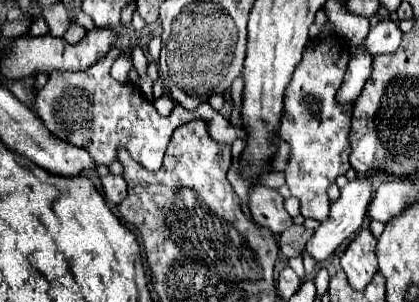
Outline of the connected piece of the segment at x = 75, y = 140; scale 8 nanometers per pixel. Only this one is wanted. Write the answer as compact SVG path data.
M117 49L109 51L109 55L105 55L101 61L95 63L95 67L87 71L53 71L49 75L49 81L37 93L33 105L35 113L55 137L83 147L85 151L89 151L97 165L111 165L117 157L115 149L127 147L137 163L141 163L149 171L157 171L163 163L163 155L173 131L193 119L203 119L209 127L209 135L219 143L231 145L241 135L241 131L233 127L223 115L219 115L213 107L209 107L209 103L201 103L201 107L193 111L175 105L169 117L161 117L153 103L141 95L135 83L119 83L109 75L109 63L113 63L117 55Z

